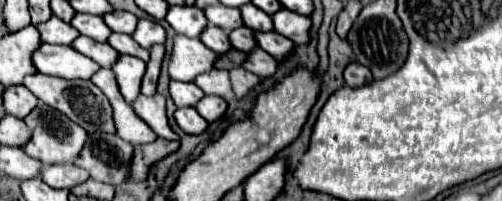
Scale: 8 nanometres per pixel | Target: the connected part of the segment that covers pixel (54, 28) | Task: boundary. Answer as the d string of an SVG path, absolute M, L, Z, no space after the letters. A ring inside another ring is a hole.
M51 16L49 20L35 24L35 28L39 30L41 40L45 44L65 44L65 46L69 46L79 36L79 32L75 32L75 28L71 28L67 22L59 20L57 16Z

